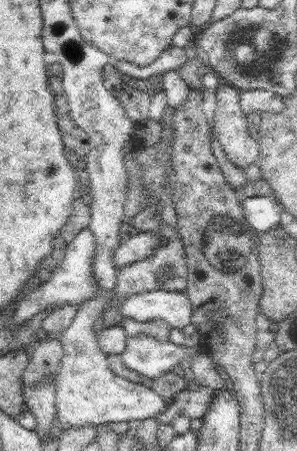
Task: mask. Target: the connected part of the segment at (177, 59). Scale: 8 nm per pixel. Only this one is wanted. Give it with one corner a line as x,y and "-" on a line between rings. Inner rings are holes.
170,45
168,49
164,49
164,53
148,67
138,67
134,63
128,63
124,59
114,59
112,65
116,67
118,73
122,75
128,75
128,77
134,77
134,79
148,79
152,75
158,75
158,73
168,73
168,71
178,71
186,61
186,55
184,55
184,49
180,47
174,47

